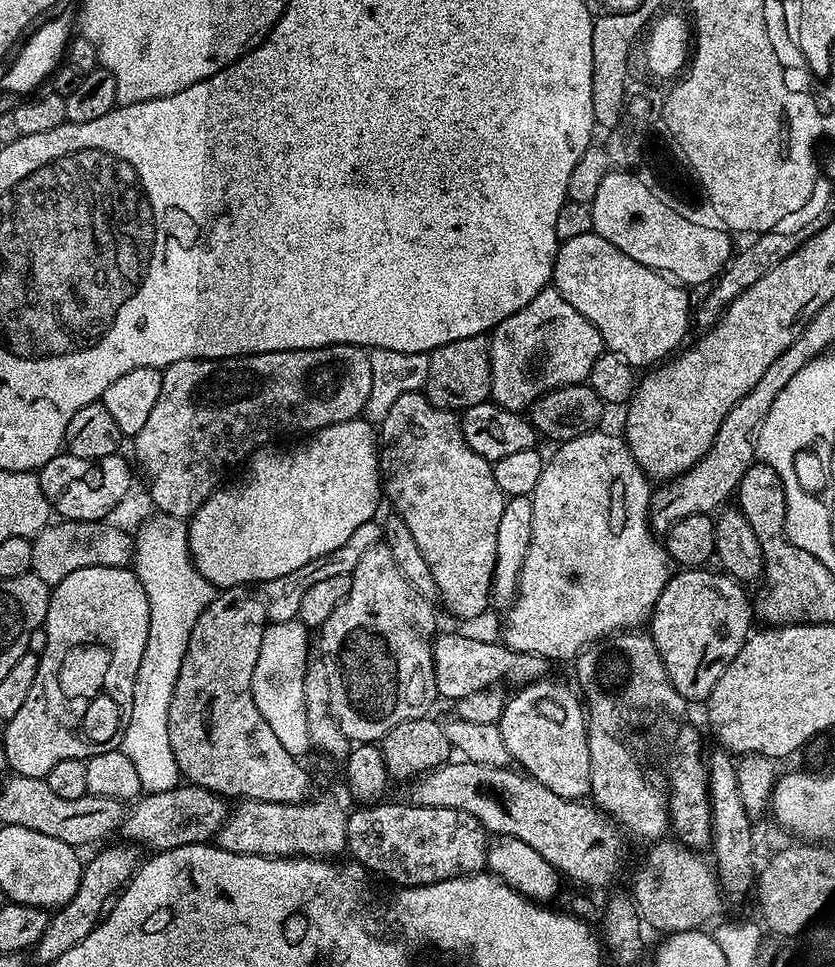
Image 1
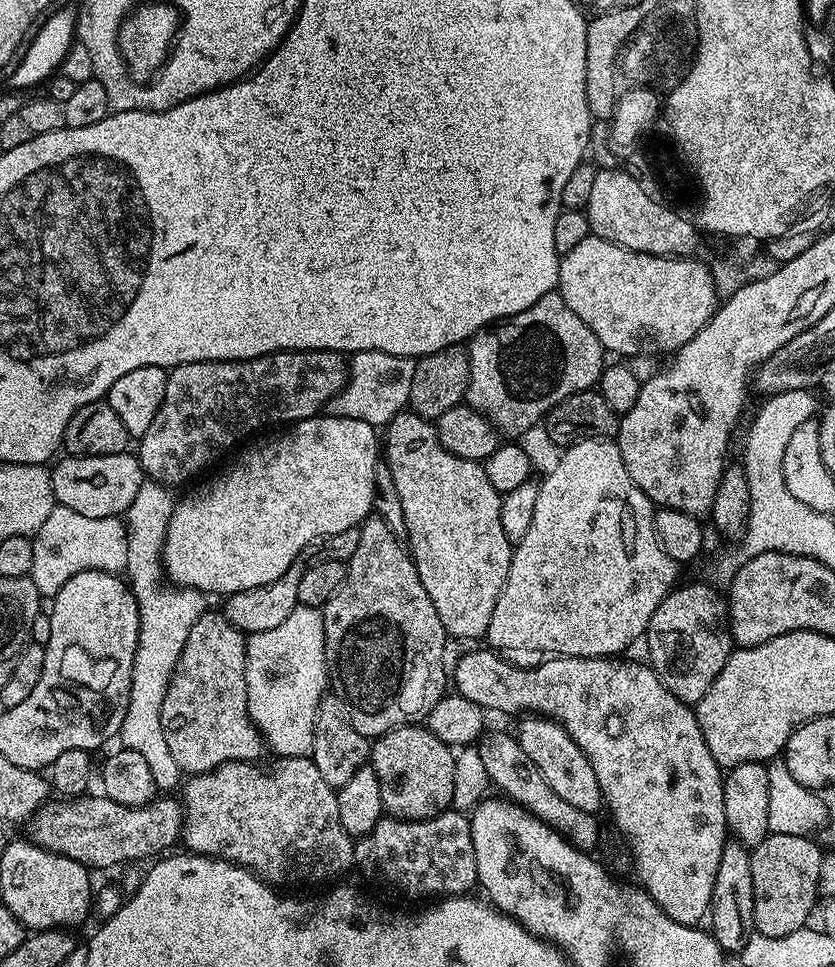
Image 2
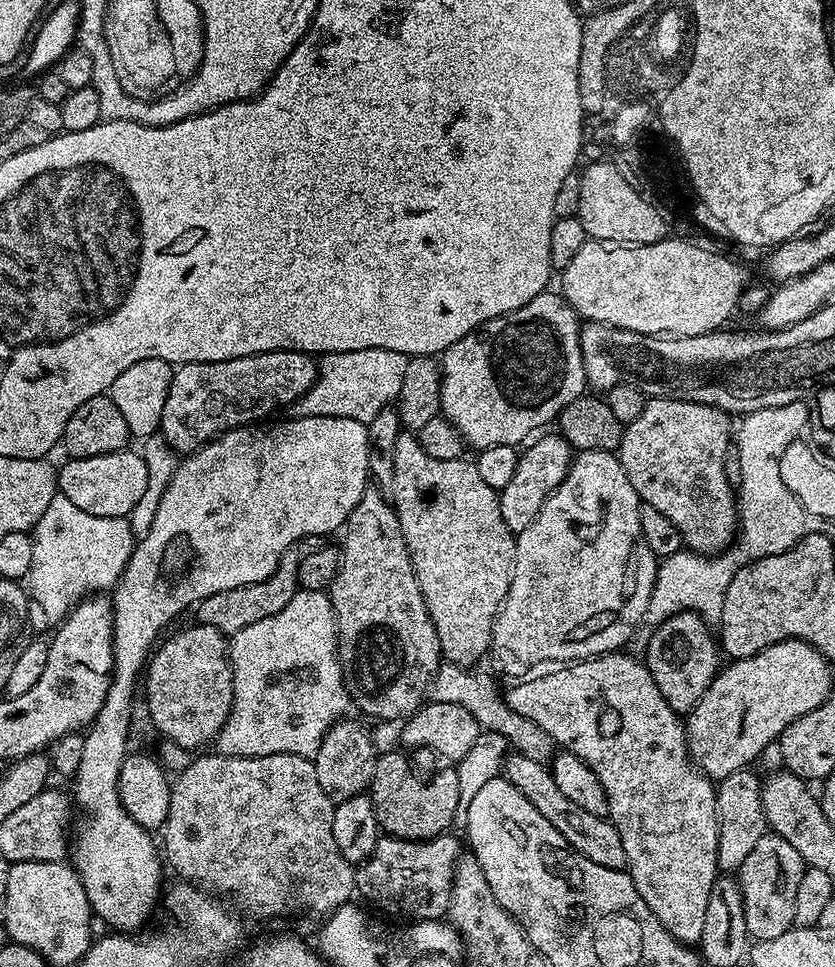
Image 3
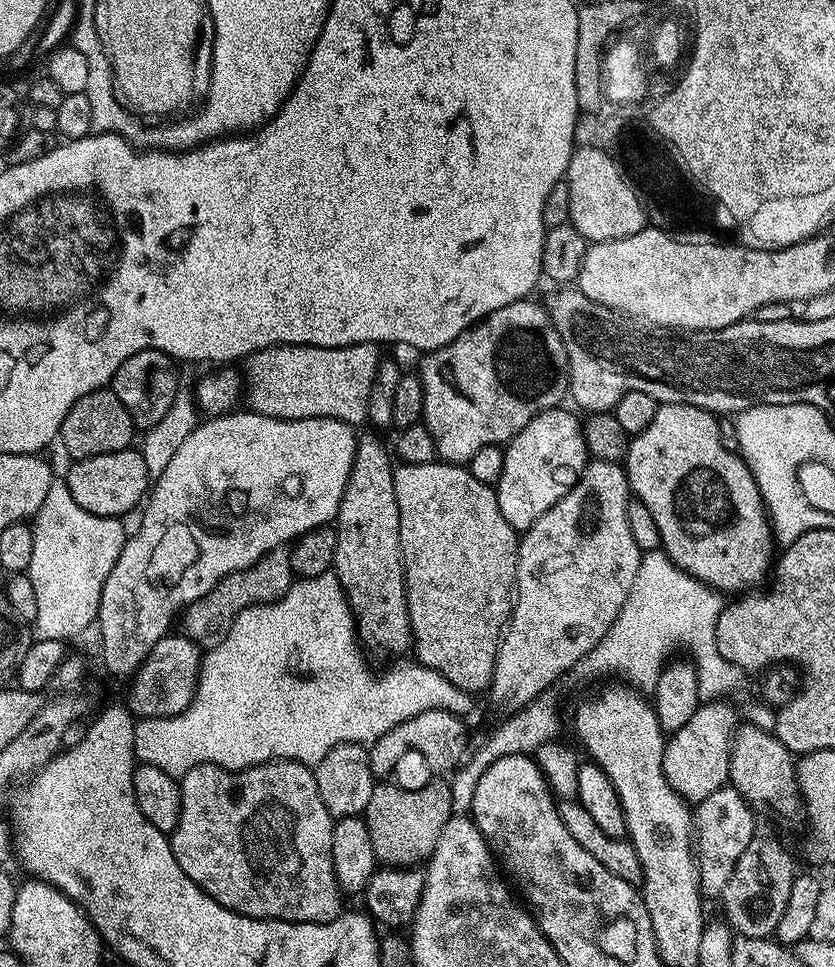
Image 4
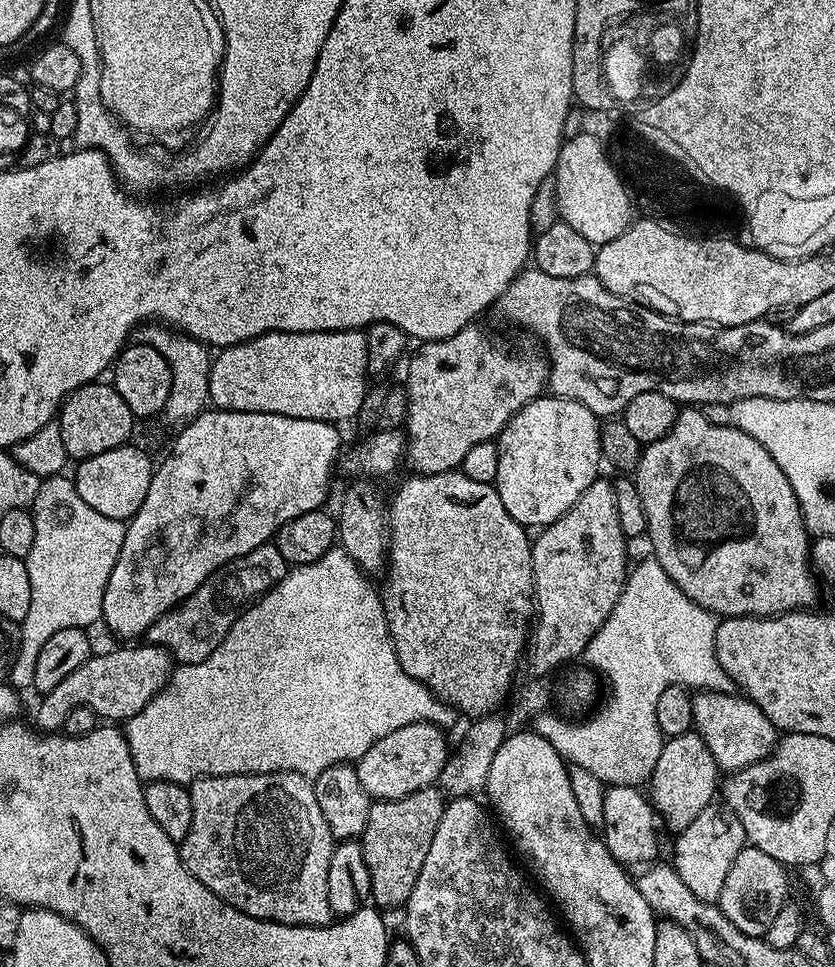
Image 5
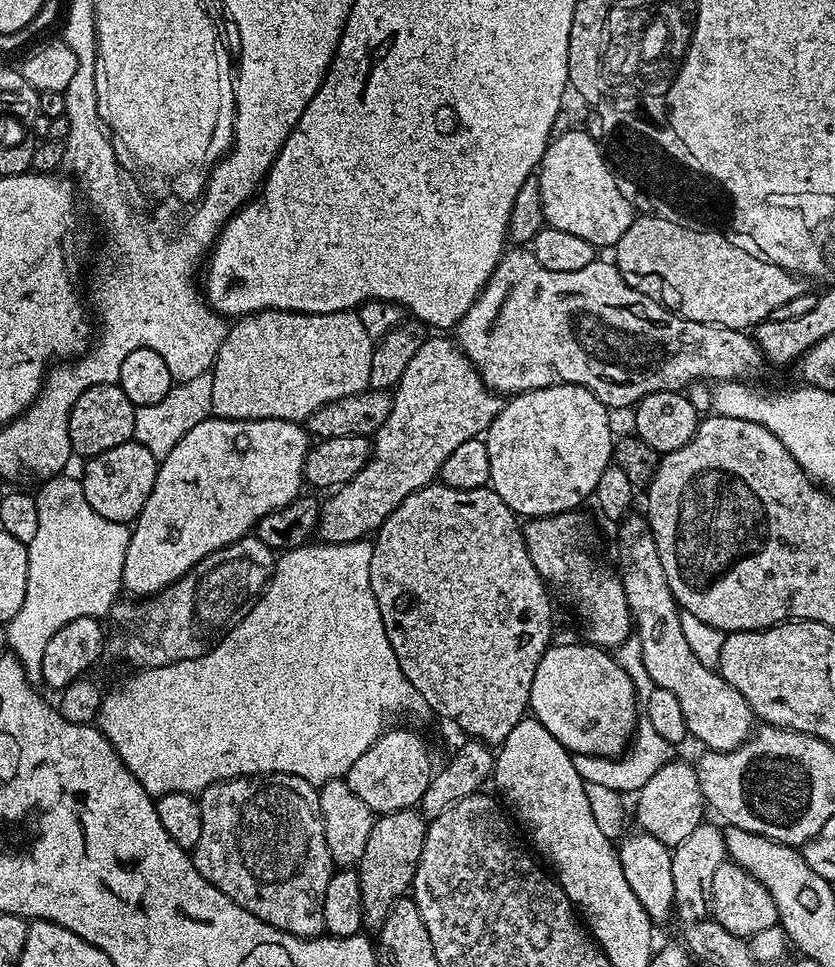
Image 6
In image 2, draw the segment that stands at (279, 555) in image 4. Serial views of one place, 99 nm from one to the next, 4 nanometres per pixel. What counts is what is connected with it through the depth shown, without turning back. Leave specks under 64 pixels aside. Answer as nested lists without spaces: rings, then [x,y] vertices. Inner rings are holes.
[[[354,527],[337,536],[327,537],[326,543],[320,546],[325,546],[325,548],[317,547],[312,551],[305,550],[298,558],[294,558],[294,562],[290,562],[290,570],[286,570],[286,574],[282,574],[282,578],[278,578],[266,586],[254,586],[250,590],[231,593],[225,599],[228,601],[222,605],[223,611],[228,619],[246,634],[274,630],[274,626],[286,622],[286,618],[290,618],[290,614],[298,606],[298,582],[302,582],[302,574],[306,574],[308,565],[318,564],[322,560],[349,561],[358,547],[359,534],[359,527]]]

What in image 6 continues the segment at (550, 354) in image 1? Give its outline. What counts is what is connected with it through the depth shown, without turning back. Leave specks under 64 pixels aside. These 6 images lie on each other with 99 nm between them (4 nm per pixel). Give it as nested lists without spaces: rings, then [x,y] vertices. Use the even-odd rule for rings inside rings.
[[[432,334],[421,342],[418,352],[410,359],[400,381],[394,387],[390,416],[386,418],[386,422],[382,422],[371,441],[372,455],[368,457],[366,466],[362,466],[362,470],[358,470],[358,474],[354,474],[350,482],[335,489],[328,501],[325,499],[321,503],[316,532],[323,543],[349,544],[371,537],[406,497],[439,477],[446,458],[450,458],[450,454],[454,454],[454,450],[458,450],[462,442],[483,437],[499,414],[501,397],[484,385],[480,371],[469,362],[455,339],[448,337],[447,340],[444,336],[447,335]]]

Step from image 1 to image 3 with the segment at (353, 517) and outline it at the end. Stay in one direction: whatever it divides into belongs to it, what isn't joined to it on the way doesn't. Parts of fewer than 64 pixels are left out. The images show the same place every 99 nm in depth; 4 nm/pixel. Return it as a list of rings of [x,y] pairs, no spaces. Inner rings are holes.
[[[296,416],[295,418],[291,419],[292,420],[280,420],[277,422],[277,424],[268,424],[272,422],[257,422],[251,426],[235,428],[234,430],[230,430],[229,432],[224,432],[222,435],[219,436],[219,438],[212,440],[209,444],[203,444],[203,446],[200,447],[200,449],[196,452],[187,453],[187,455],[185,455],[183,459],[181,459],[179,463],[177,463],[176,469],[174,470],[174,474],[170,478],[170,482],[168,483],[168,485],[166,486],[166,490],[162,494],[162,500],[158,502],[158,510],[154,513],[154,522],[150,522],[150,530],[147,532],[146,535],[139,537],[139,539],[135,541],[132,553],[130,554],[130,558],[128,559],[128,565],[125,567],[124,570],[124,575],[120,577],[120,580],[116,584],[115,588],[111,589],[110,599],[112,602],[112,689],[109,690],[106,694],[106,702],[102,702],[102,710],[98,712],[95,720],[92,721],[90,727],[87,729],[86,735],[84,736],[84,753],[82,754],[82,764],[78,766],[78,770],[76,771],[75,777],[71,781],[71,784],[73,784],[72,788],[70,787],[70,792],[71,795],[74,797],[75,807],[77,804],[77,806],[80,807],[81,810],[84,811],[86,815],[88,815],[88,817],[85,818],[84,825],[81,826],[80,833],[78,833],[76,836],[76,844],[74,840],[74,847],[71,849],[70,852],[70,860],[75,867],[77,874],[80,875],[80,881],[84,883],[84,889],[86,890],[86,894],[88,895],[88,901],[90,902],[90,906],[92,907],[95,919],[97,921],[105,920],[105,922],[108,923],[110,927],[112,927],[109,929],[115,930],[117,933],[132,934],[135,933],[137,930],[140,930],[136,928],[142,927],[143,924],[151,918],[152,911],[154,911],[156,908],[156,899],[158,899],[159,896],[161,899],[162,896],[162,888],[160,892],[160,864],[162,868],[162,856],[161,853],[158,851],[157,841],[156,844],[154,841],[152,841],[153,833],[149,831],[149,829],[144,828],[138,822],[134,822],[134,818],[130,818],[130,814],[126,814],[126,810],[124,809],[124,807],[122,806],[122,802],[118,798],[118,774],[122,770],[122,762],[124,761],[125,756],[129,755],[130,752],[130,747],[128,748],[128,736],[131,737],[133,735],[132,710],[134,707],[134,701],[132,701],[132,699],[134,699],[135,696],[138,696],[138,680],[136,684],[136,675],[138,675],[139,672],[141,675],[141,672],[145,669],[146,663],[149,661],[150,658],[150,653],[153,651],[154,645],[157,643],[156,638],[159,636],[160,631],[162,631],[163,628],[166,627],[167,624],[170,623],[171,620],[179,614],[179,612],[186,611],[188,607],[189,611],[189,609],[191,609],[193,606],[199,604],[201,600],[210,598],[210,594],[218,594],[222,590],[234,590],[234,586],[250,586],[254,582],[262,582],[262,578],[270,578],[270,574],[274,574],[274,570],[278,566],[278,562],[282,558],[282,554],[286,554],[286,550],[288,548],[299,545],[301,543],[299,540],[304,540],[307,538],[307,536],[324,536],[327,534],[327,532],[334,531],[335,528],[337,528],[337,530],[343,529],[348,520],[348,515],[351,513],[352,510],[354,510],[356,506],[358,506],[359,499],[362,498],[365,489],[369,487],[370,473],[368,471],[368,430],[365,424],[363,424],[362,422],[354,422],[354,418],[334,418],[333,416]]]

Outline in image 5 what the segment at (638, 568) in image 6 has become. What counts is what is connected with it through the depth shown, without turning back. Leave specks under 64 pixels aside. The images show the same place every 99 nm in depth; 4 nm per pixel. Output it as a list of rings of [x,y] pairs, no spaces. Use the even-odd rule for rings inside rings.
[[[711,690],[712,692],[696,692],[692,697],[692,722],[696,735],[701,736],[714,754],[717,769],[731,774],[750,766],[759,760],[765,760],[776,747],[778,729],[772,725],[770,718],[743,694],[735,694],[728,690]]]

